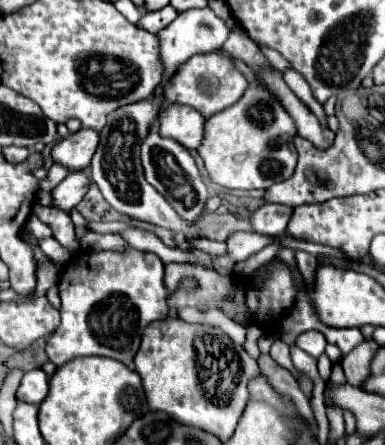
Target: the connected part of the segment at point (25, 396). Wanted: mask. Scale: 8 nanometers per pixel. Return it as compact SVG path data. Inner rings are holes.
M30 370L24 374L18 390L16 400L28 404L40 404L48 394L48 376L42 370Z

